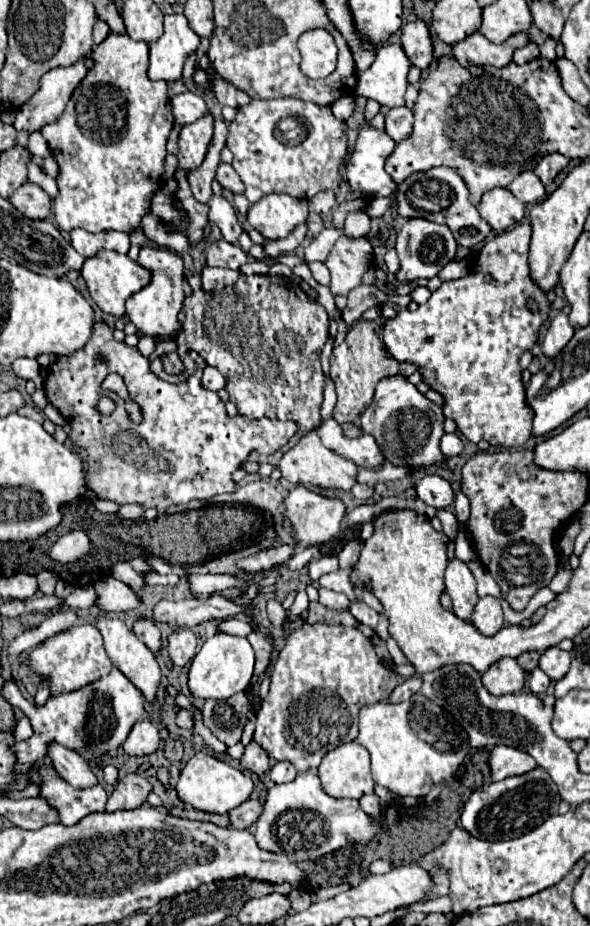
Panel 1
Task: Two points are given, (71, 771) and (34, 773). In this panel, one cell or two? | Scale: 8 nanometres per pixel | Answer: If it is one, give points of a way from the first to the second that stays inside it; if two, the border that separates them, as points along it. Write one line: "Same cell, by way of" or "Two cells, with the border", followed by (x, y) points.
Two cells, with the border (52, 766), (61, 775), (63, 780), (66, 780), (75, 788), (93, 787), (100, 781)

